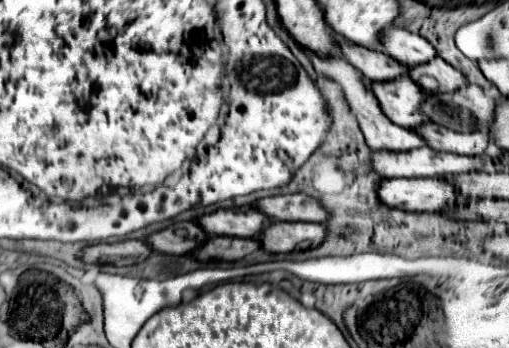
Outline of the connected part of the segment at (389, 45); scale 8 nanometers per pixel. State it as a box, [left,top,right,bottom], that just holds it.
[379,28,437,66]

